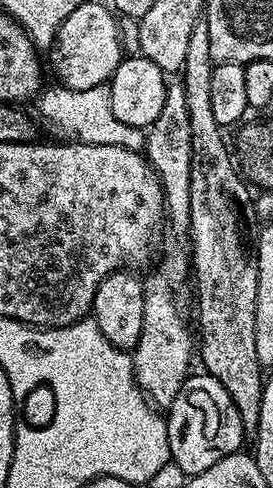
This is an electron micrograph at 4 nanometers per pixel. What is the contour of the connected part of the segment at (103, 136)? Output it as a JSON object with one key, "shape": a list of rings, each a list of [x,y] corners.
{"shape":[[[98,81],[87,86],[87,89],[68,89],[61,85],[47,86],[37,96],[38,111],[42,119],[55,131],[62,141],[76,143],[95,143],[96,145],[116,145],[133,151],[142,151],[144,135],[137,127],[124,125],[110,115],[111,87],[108,83]]]}

